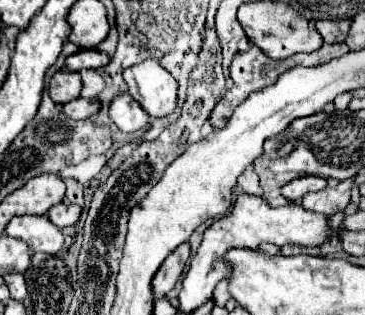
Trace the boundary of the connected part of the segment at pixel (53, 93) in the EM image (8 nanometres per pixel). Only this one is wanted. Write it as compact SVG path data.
M58 71L50 79L50 97L52 97L52 101L56 101L60 105L78 99L80 91L82 91L82 77L80 77L80 73Z

